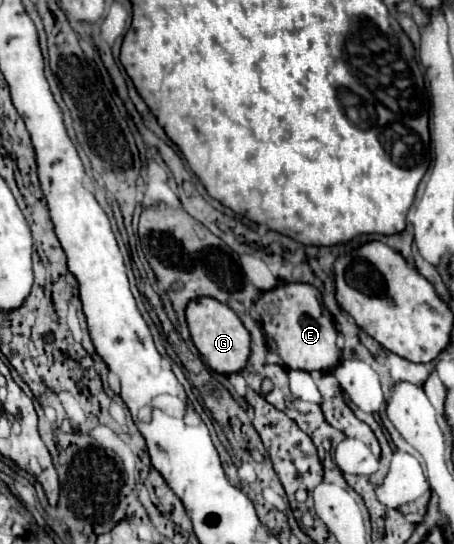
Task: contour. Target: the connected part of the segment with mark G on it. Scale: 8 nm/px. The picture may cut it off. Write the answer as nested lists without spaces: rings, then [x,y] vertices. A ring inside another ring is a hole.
[[[208,296],[190,300],[186,306],[186,322],[194,346],[214,372],[230,374],[230,372],[240,372],[242,366],[246,366],[246,360],[250,356],[250,334],[246,332],[236,312],[230,310],[226,304]]]

